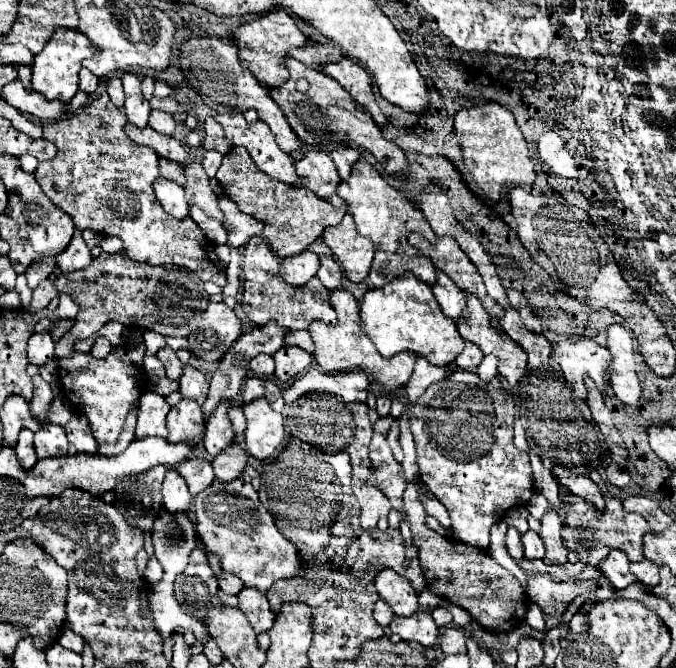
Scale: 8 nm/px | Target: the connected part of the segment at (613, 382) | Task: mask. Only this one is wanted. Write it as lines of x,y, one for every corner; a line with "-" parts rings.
610,325
606,329
606,347
612,353
610,387
614,395
626,405
636,407
640,401
640,383
634,363
634,341
622,325

